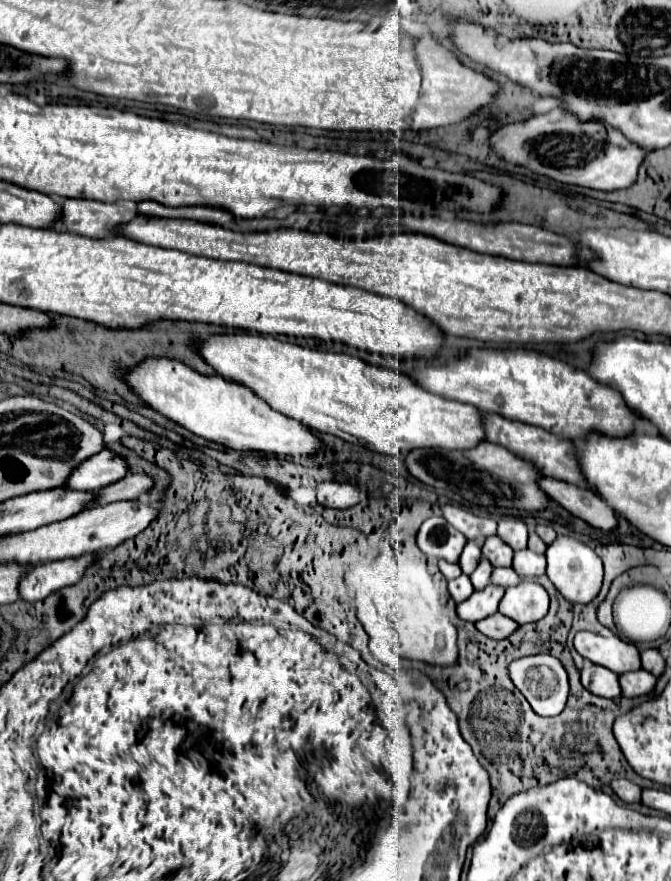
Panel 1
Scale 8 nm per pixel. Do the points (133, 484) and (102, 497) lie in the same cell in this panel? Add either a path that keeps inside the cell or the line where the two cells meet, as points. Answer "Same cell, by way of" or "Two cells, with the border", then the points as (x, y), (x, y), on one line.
Same cell, by way of (117, 492)

